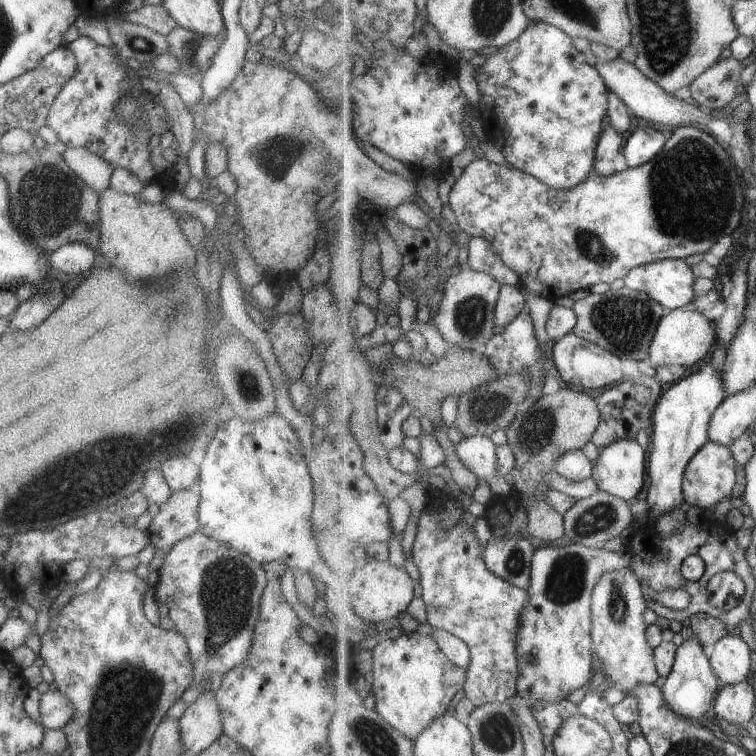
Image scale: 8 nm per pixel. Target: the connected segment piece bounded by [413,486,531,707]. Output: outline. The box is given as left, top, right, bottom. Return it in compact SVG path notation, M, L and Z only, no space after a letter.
M424 486L424 488L426 500L428 502L424 506L425 508L422 512L421 517L419 518L418 534L415 539L413 549L413 562L417 565L417 568L422 574L422 579L419 584L420 594L422 598L426 601L426 604L429 608L429 622L433 624L434 628L447 630L447 632L451 632L452 634L455 634L455 636L463 638L463 641L468 644L470 650L472 651L473 661L471 667L468 670L469 677L467 685L465 686L466 696L470 697L477 707L484 706L486 703L491 702L506 703L506 700L508 700L508 698L512 698L513 696L519 694L519 678L521 677L521 664L519 657L519 626L522 625L523 614L524 612L526 612L527 606L531 601L531 592L530 590L526 590L520 588L519 586L516 586L513 582L502 578L499 574L493 573L492 570L490 570L487 560L485 559L485 555L482 556L482 544L480 544L478 534L476 534L476 530L473 527L474 524L472 523L471 518L468 515L460 519L451 529L442 527L442 510L444 510L444 506L446 506L446 504L450 502L450 498L442 497L441 499L432 499L430 498L430 494L428 494L428 490L426 490L426 486Z

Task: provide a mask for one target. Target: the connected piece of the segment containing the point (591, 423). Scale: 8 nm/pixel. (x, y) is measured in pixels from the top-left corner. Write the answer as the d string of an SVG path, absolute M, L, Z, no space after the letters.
M566 385L554 394L544 394L527 411L520 412L516 420L506 430L508 444L512 445L518 459L513 472L516 491L522 495L534 495L540 492L544 493L545 490L552 490L546 481L548 474L556 472L556 466L559 460L568 451L580 449L592 441L596 431L599 429L601 421L602 411L600 410L598 399L592 398L590 394L578 392L578 390L570 390Z

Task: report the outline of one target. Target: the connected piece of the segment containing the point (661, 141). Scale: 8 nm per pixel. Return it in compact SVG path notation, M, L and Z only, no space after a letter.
M640 127L630 134L624 155L630 167L639 167L649 163L666 148L669 139L660 129Z

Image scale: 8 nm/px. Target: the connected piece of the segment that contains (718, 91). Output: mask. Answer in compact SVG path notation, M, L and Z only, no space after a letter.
M734 56L718 61L690 86L692 97L698 104L711 109L727 107L738 96L743 69Z

